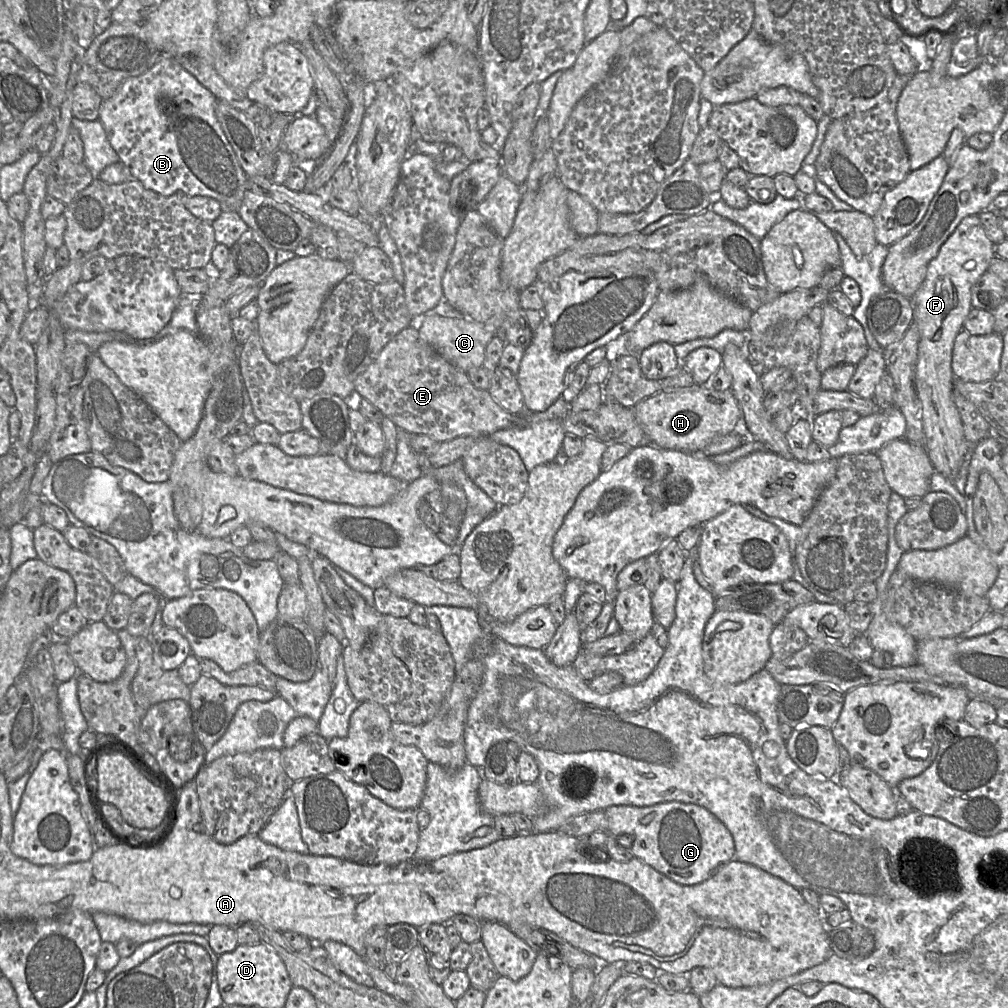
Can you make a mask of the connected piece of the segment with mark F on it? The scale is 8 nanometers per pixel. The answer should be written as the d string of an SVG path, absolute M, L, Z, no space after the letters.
M979 216L965 217L929 263L923 283L911 298L913 322L920 334L915 381L921 402L925 451L934 471L951 480L958 474L968 453L963 423L953 400L952 351L955 338L973 308L972 287L988 271L995 255L995 244L986 234Z

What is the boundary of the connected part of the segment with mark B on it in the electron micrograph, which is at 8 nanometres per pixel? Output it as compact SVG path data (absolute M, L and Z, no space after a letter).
M163 54L147 72L128 78L112 97L102 100L98 120L120 161L146 189L164 196L211 197L220 202L223 211L237 212L247 191L248 176L217 119L216 100L174 57Z

